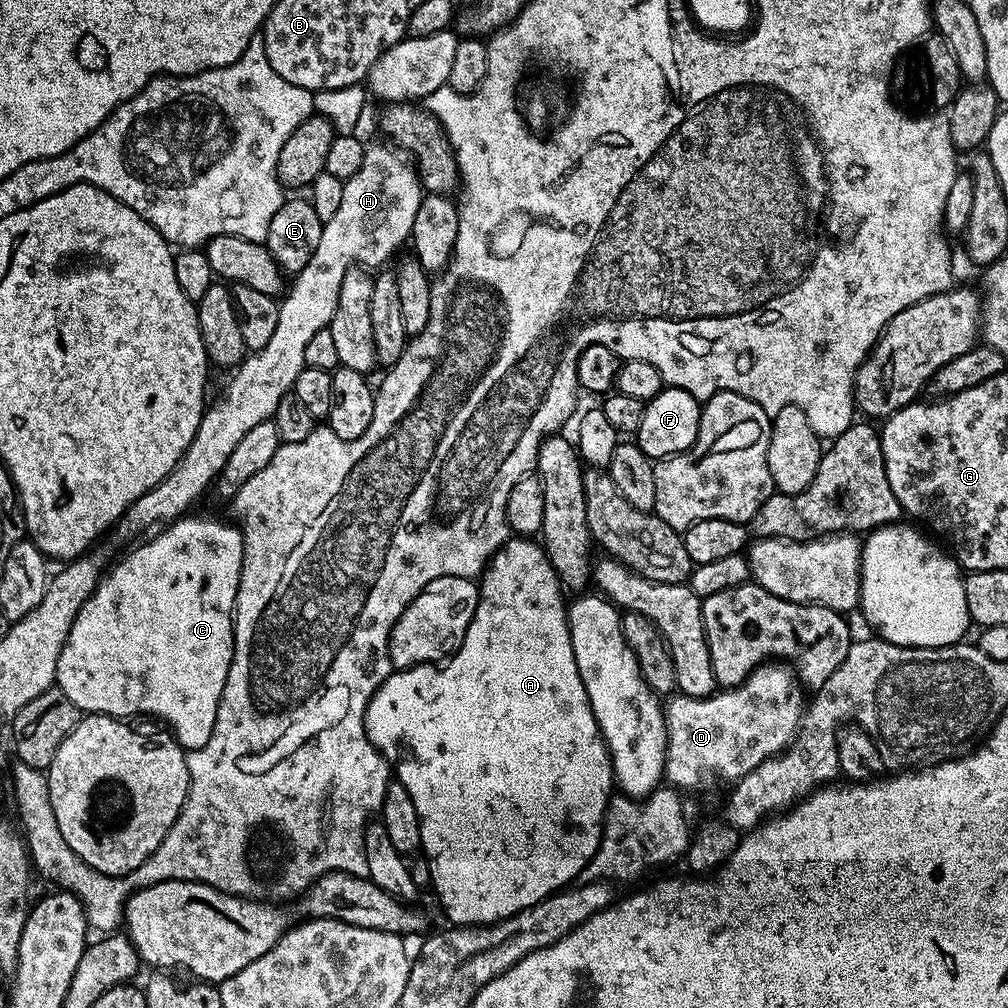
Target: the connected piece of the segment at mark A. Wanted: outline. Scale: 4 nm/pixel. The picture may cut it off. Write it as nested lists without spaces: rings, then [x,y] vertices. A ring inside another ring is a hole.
[[[532,538],[505,540],[479,577],[478,591],[480,601],[476,603],[476,616],[466,630],[464,641],[448,657],[446,663],[440,667],[416,664],[412,668],[393,671],[370,698],[364,715],[368,741],[381,752],[395,779],[406,786],[410,798],[414,798],[414,810],[418,810],[418,822],[422,830],[422,856],[429,862],[432,879],[430,888],[432,892],[436,891],[445,914],[456,926],[497,924],[499,920],[510,918],[548,896],[553,896],[555,892],[567,889],[594,858],[603,834],[608,800],[614,795],[612,755],[608,752],[608,746],[594,718],[586,686],[582,686],[578,662],[574,662],[574,646],[570,642],[568,610],[563,596],[565,593],[562,591],[560,577],[556,575],[556,568],[548,560],[543,547]]]

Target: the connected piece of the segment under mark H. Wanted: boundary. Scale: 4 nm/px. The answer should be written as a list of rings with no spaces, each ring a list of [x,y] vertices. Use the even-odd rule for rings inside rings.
[[[369,143],[358,174],[344,181],[338,211],[334,218],[324,221],[322,238],[318,238],[310,262],[295,273],[293,280],[296,281],[293,284],[291,281],[286,295],[279,301],[278,323],[270,342],[266,342],[262,350],[248,352],[235,369],[236,377],[225,386],[216,404],[205,407],[194,442],[186,446],[186,454],[182,454],[178,466],[174,466],[174,470],[154,486],[154,490],[142,494],[138,502],[124,511],[118,521],[122,535],[143,537],[179,520],[207,488],[209,491],[215,485],[216,477],[222,466],[226,466],[226,458],[234,446],[238,446],[238,442],[242,442],[244,435],[258,426],[258,422],[273,419],[278,402],[292,392],[298,374],[302,374],[306,366],[306,345],[318,330],[328,327],[334,318],[334,310],[338,310],[338,292],[342,290],[346,273],[357,266],[379,269],[384,266],[379,264],[386,263],[403,244],[405,247],[409,243],[422,185],[413,161],[403,151],[384,144]]]

